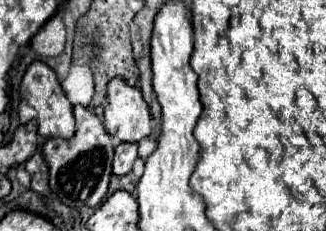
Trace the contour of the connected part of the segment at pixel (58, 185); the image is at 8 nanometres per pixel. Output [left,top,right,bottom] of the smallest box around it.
[42,105,112,207]

